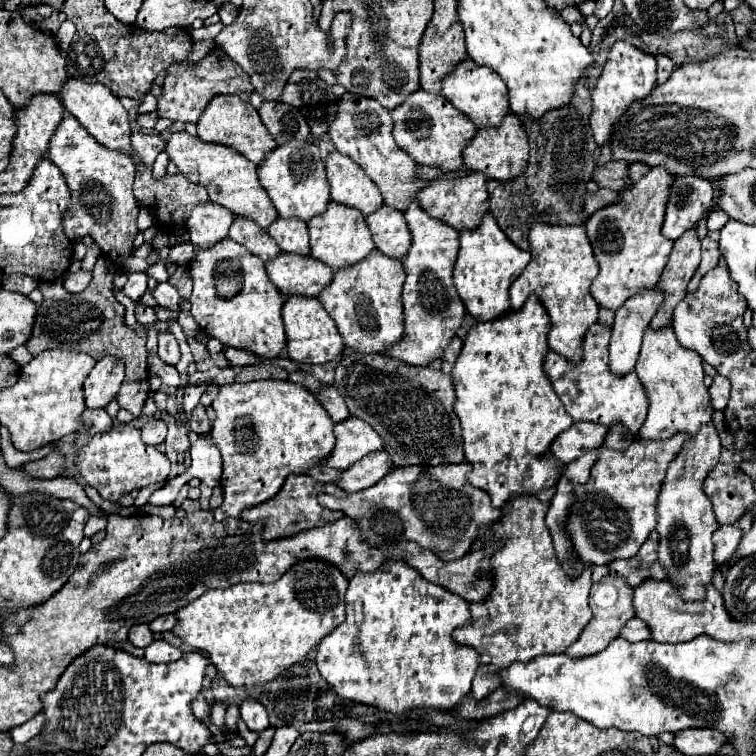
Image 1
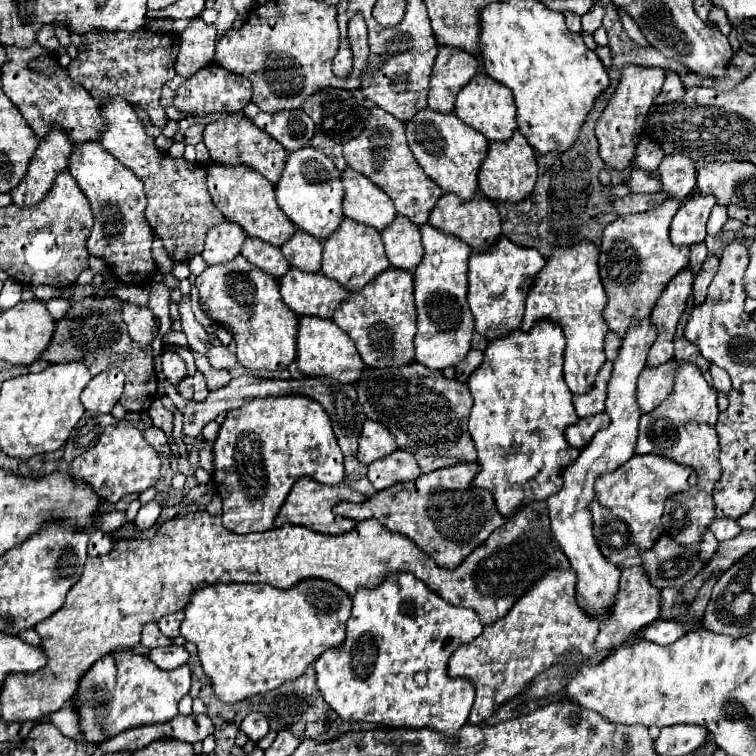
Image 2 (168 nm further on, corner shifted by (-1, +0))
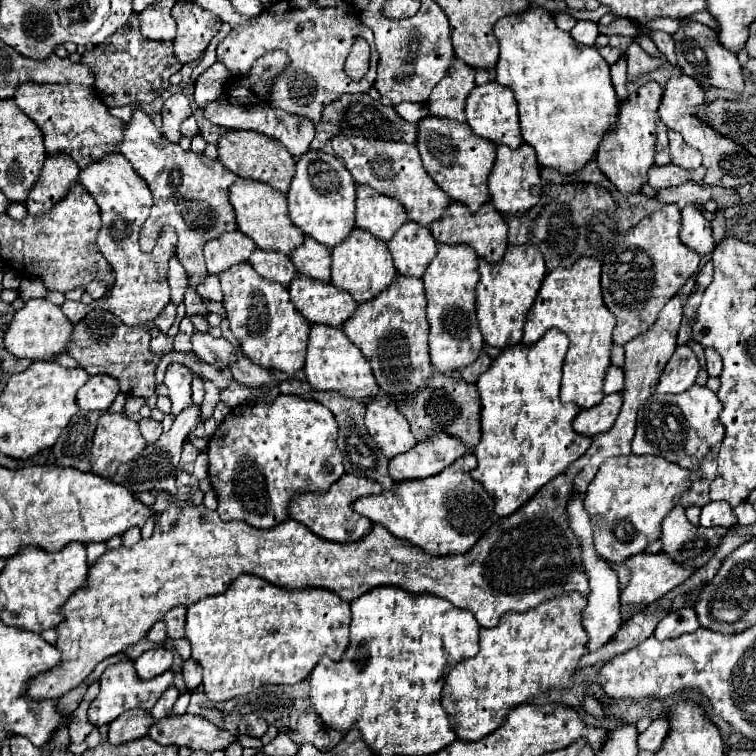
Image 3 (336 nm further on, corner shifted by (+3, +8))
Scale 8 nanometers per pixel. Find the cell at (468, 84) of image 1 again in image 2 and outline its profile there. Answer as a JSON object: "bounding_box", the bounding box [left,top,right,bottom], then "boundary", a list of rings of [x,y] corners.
{"bounding_box":[455,72,517,140],"boundary":[[[481,72],[475,76],[475,80],[471,80],[471,84],[465,84],[459,90],[459,96],[455,100],[455,114],[465,124],[469,124],[477,132],[481,132],[487,140],[507,140],[507,138],[511,138],[513,130],[517,128],[515,104],[513,104],[511,90]]]}

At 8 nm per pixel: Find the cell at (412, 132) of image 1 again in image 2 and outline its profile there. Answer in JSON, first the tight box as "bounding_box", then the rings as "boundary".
{"bounding_box":[407,108,487,200],"boundary":[[[423,108],[423,112],[417,112],[407,124],[407,142],[415,156],[415,160],[423,166],[425,174],[433,178],[443,190],[455,192],[463,200],[471,200],[477,192],[477,172],[479,164],[483,162],[487,154],[487,138],[483,138],[475,128],[463,124],[455,112],[443,114],[435,112],[431,108]]]}

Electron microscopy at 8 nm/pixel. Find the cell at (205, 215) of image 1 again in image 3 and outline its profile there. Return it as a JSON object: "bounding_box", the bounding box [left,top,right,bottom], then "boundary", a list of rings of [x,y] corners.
{"bounding_box":[205,232,257,274],"boundary":[[[227,232],[217,240],[211,240],[205,244],[205,260],[209,274],[225,272],[227,268],[249,262],[251,252],[257,248],[257,244],[243,236],[243,232]]]}

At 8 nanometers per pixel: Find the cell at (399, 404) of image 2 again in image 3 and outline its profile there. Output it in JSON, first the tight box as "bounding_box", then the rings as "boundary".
{"bounding_box":[397,372,481,448],"boundary":[[[435,372],[429,388],[421,390],[419,394],[415,394],[413,398],[409,398],[405,402],[399,402],[397,406],[409,420],[411,430],[419,442],[423,440],[425,434],[433,432],[433,430],[441,430],[441,428],[451,432],[455,438],[463,440],[463,444],[467,444],[469,448],[475,448],[475,444],[479,444],[479,440],[481,440],[479,390],[475,388],[475,384],[467,384],[463,380],[455,380],[445,374]]]}

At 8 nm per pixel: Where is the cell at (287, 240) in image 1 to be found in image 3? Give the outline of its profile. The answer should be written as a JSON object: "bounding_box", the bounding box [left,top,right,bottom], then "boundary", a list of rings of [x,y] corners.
{"bounding_box":[291,238,331,282],"boundary":[[[311,238],[291,252],[291,260],[299,274],[319,282],[331,282],[331,250]]]}

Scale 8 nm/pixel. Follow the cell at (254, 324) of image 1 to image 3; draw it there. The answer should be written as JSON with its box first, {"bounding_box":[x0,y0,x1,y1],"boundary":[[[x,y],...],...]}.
{"bounding_box":[219,264,311,374],"boundary":[[[251,264],[231,266],[227,272],[219,274],[219,282],[225,294],[223,304],[227,308],[227,320],[241,342],[243,356],[267,370],[281,370],[287,374],[299,372],[307,354],[311,324],[303,320],[303,316],[291,304],[287,288],[263,280],[257,272],[253,272]]]}

